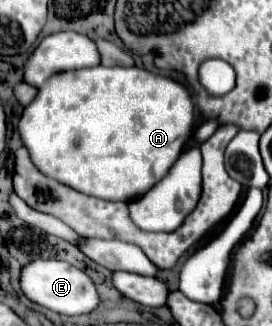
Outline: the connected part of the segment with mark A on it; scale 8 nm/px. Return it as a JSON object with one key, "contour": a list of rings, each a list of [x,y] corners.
{"contour":[[[90,67],[54,75],[46,81],[36,99],[24,109],[20,137],[28,147],[34,165],[48,177],[72,189],[106,201],[132,201],[158,183],[176,163],[178,155],[196,131],[196,105],[186,85],[150,73],[140,67]]]}

